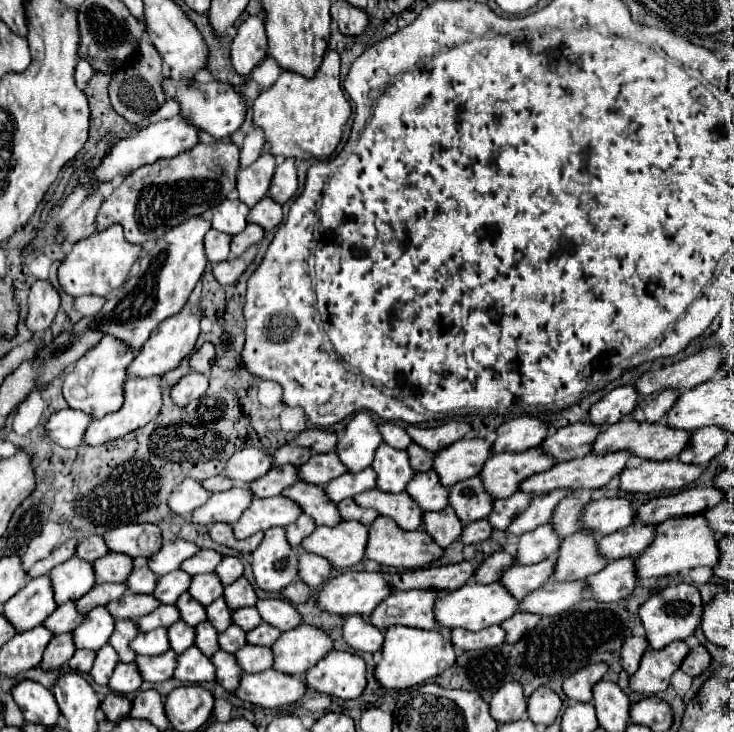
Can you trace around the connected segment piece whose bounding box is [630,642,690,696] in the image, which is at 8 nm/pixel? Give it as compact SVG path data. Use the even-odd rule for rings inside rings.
M672 642L662 652L650 648L640 662L638 672L630 678L630 688L638 694L658 694L668 688L670 676L680 668L684 656L690 652L686 642Z

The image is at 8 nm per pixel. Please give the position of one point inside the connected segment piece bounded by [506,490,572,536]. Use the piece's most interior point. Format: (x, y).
(540, 509)

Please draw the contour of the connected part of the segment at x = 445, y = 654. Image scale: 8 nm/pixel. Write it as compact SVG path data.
M392 626L384 632L382 660L374 668L374 678L386 690L412 690L440 676L446 668L454 666L454 660L456 654L452 642L446 640L440 632Z

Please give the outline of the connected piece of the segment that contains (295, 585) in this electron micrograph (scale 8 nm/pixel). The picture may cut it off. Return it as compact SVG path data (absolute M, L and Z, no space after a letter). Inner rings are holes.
M300 580L288 584L284 590L282 590L282 596L292 602L292 604L300 604L300 602L306 602L308 596L310 596L310 588L304 588L304 584L300 584Z

